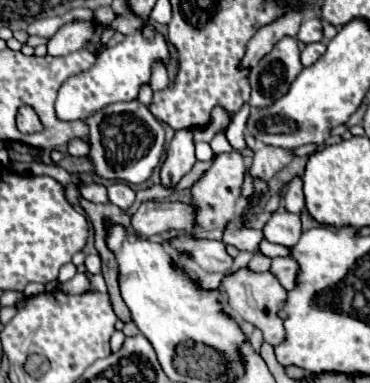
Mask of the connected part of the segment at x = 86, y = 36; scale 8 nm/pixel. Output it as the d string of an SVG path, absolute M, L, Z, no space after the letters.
M94 18L90 20L74 20L58 28L58 32L48 38L48 54L50 56L66 56L70 52L82 50L90 44L98 28L98 22Z

